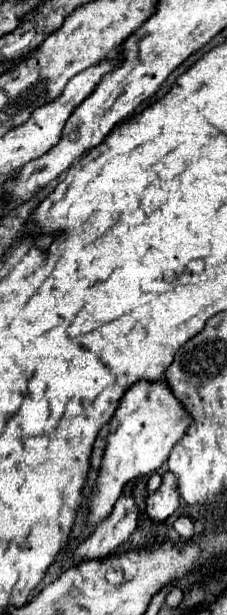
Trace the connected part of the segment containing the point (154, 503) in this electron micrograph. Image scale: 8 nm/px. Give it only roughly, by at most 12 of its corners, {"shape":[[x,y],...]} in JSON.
{"shape":[[164,474],[146,500],[148,518],[166,522],[178,508],[176,478]]}

